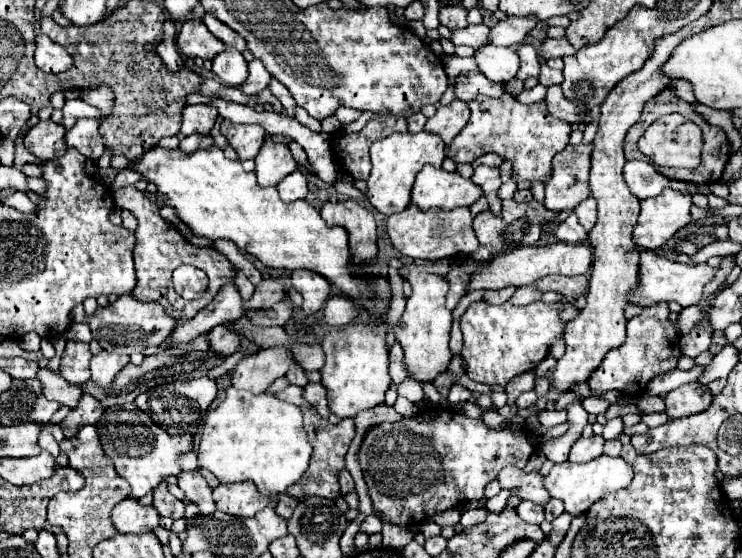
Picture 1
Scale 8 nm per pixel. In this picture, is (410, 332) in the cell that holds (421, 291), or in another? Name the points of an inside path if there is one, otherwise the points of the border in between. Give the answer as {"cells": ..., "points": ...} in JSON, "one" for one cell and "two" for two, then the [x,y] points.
{"cells":"one","points":[[422,312]]}

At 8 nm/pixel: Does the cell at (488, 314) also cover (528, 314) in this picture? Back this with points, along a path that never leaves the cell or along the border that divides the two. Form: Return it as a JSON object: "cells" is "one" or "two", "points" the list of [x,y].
{"cells":"one","points":[[508,316]]}

